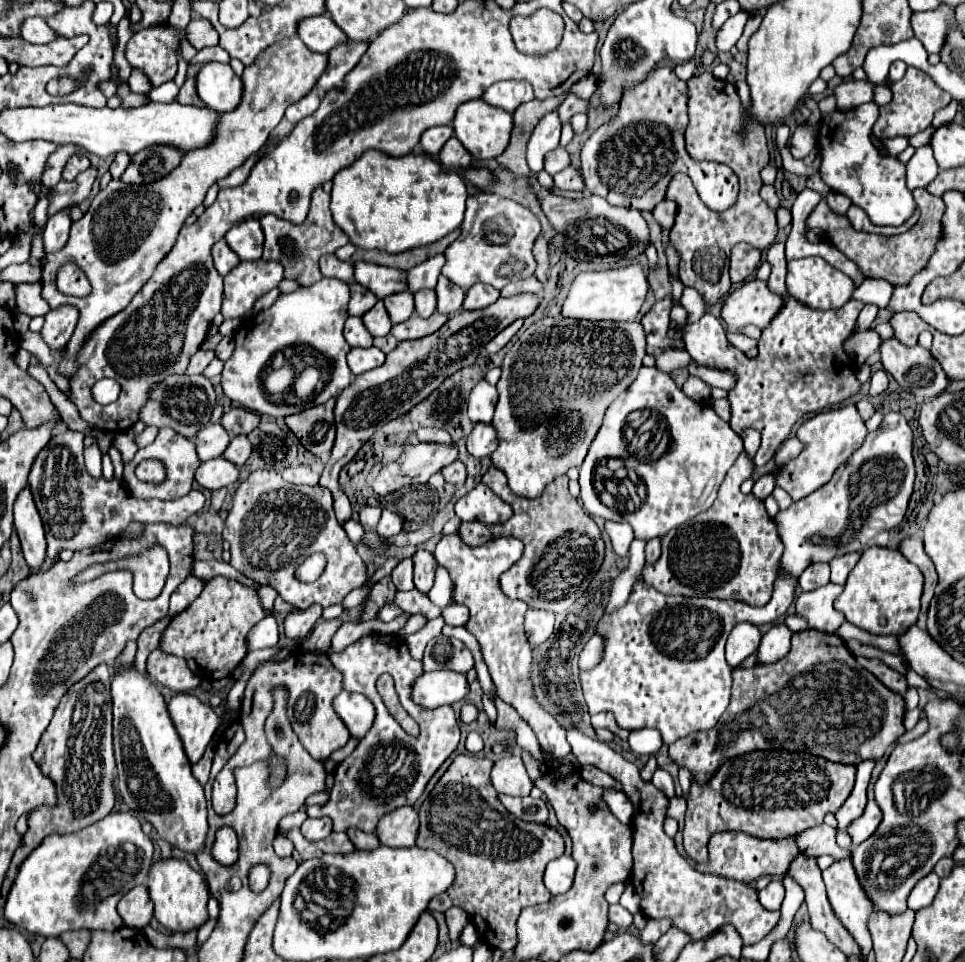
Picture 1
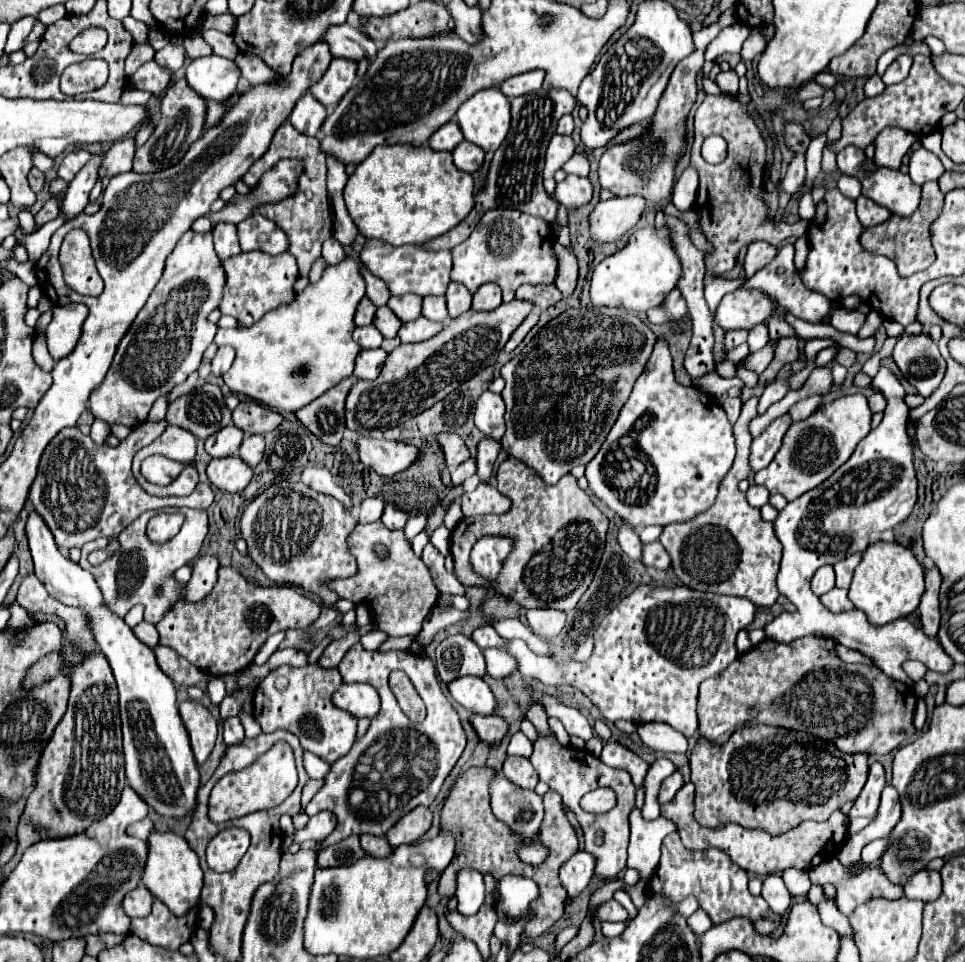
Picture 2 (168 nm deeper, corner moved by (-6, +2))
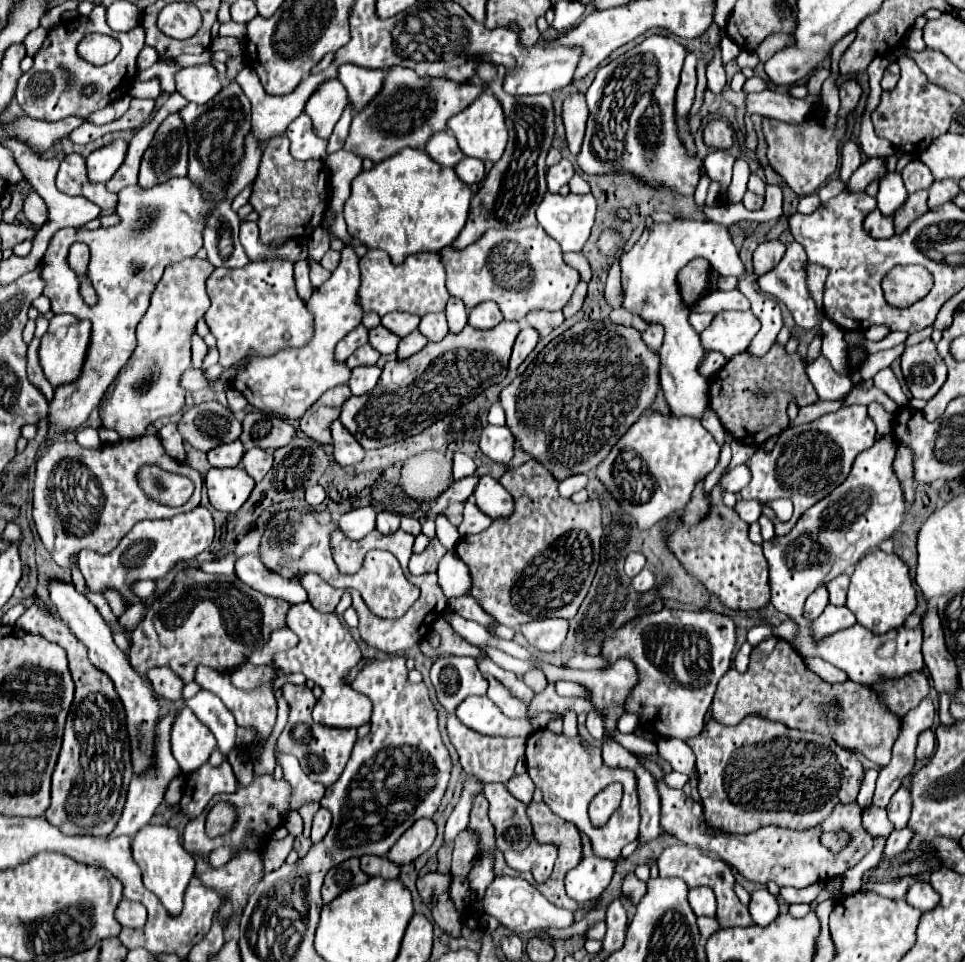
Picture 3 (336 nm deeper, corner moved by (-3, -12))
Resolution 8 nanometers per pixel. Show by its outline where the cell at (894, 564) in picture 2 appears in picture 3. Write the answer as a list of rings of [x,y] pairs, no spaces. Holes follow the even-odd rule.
[[[872,551],[856,565],[856,571],[850,577],[848,601],[846,607],[856,615],[858,623],[874,633],[886,633],[904,625],[906,617],[914,613],[916,589],[912,585],[908,565],[898,555],[888,555],[884,551]]]

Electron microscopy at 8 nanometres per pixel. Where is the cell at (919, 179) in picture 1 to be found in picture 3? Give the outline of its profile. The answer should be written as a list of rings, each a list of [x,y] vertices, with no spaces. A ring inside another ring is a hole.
[[[918,159],[910,161],[910,163],[904,167],[902,179],[904,179],[904,185],[906,185],[906,189],[908,189],[910,193],[916,193],[916,191],[920,191],[920,189],[928,189],[928,187],[934,183],[934,177],[932,177],[932,173],[928,171],[928,167],[926,167],[922,161],[918,161]]]

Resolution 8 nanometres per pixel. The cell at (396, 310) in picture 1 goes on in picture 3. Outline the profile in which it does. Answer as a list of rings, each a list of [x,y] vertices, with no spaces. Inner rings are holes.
[[[388,313],[382,317],[382,325],[392,333],[396,333],[398,337],[404,337],[414,329],[418,329],[418,323],[420,323],[420,317],[412,313]]]

